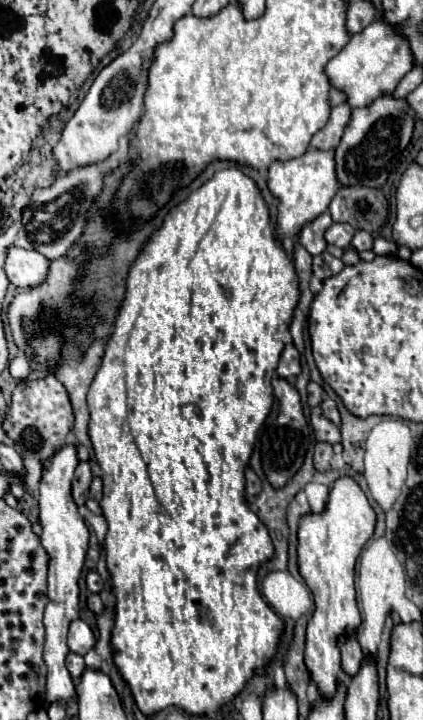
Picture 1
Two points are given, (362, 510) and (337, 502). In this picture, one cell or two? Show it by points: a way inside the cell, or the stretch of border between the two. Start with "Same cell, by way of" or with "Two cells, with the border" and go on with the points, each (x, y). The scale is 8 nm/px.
Same cell, by way of (350, 510)

